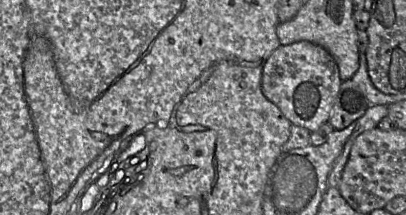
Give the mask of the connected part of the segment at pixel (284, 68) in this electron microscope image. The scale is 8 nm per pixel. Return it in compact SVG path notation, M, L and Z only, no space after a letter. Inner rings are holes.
M309 41L280 45L269 56L262 72L262 92L294 125L315 132L329 121L342 80L332 55Z

